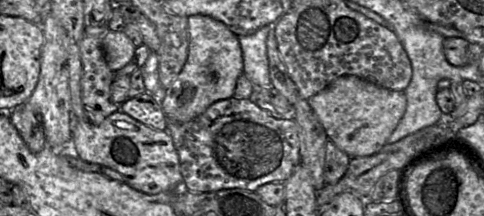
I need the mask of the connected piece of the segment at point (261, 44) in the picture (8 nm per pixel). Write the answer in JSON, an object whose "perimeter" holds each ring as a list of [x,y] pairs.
{"perimeter":[[[276,24],[264,26],[252,34],[240,36],[240,46],[243,54],[244,73],[252,81],[263,87],[271,86],[269,60],[267,53],[267,38]]]}

